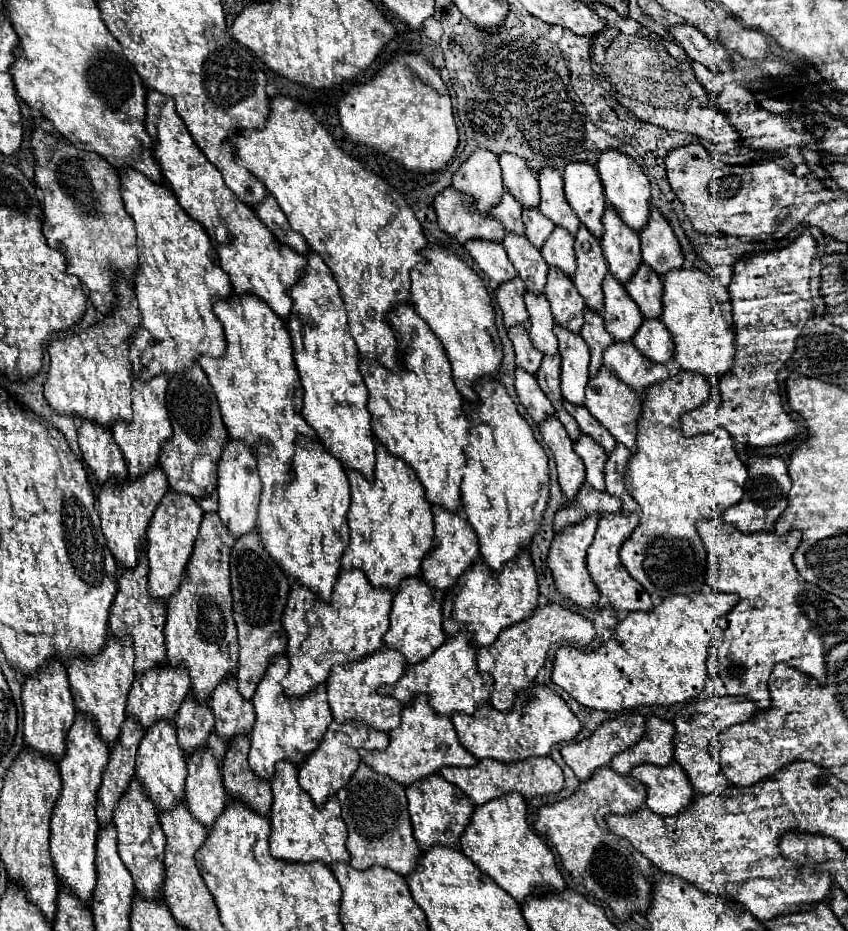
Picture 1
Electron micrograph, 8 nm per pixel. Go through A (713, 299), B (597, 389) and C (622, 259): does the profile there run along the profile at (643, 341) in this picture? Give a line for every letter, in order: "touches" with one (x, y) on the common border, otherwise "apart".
A: touches (670, 336)
B: apart
C: apart

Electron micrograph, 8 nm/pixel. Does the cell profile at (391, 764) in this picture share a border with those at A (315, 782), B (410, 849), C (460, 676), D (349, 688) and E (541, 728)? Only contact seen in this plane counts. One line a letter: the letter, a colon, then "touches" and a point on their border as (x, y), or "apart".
A: touches (375, 751)
B: touches (382, 776)
C: touches (429, 705)
D: touches (399, 722)
E: touches (461, 743)

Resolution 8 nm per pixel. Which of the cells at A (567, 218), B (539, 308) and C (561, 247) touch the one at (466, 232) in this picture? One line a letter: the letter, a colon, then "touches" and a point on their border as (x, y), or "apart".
A: apart
B: apart
C: apart

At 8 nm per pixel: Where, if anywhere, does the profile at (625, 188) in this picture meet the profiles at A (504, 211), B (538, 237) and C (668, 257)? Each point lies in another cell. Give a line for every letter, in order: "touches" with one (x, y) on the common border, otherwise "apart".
A: apart
B: apart
C: touches (649, 219)

